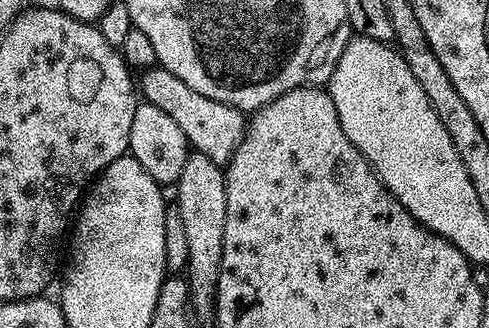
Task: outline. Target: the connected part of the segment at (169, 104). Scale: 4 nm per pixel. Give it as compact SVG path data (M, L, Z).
M151 67L145 70L141 77L141 100L152 107L160 107L160 111L168 114L179 125L180 131L184 131L186 141L193 152L208 155L208 159L221 166L225 166L232 159L236 147L240 147L242 137L246 133L248 121L243 110L228 103L220 103L216 99L208 99L208 95L200 95L200 91L192 91L188 83L176 79L172 71L161 67Z

